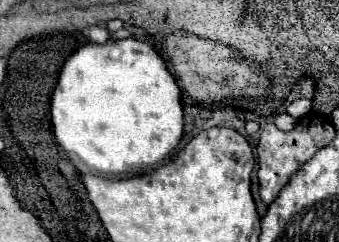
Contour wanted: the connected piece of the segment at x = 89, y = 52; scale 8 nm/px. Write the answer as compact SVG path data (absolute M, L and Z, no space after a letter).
M134 38L80 46L64 62L58 74L50 100L50 120L56 142L64 150L74 152L90 168L106 174L128 174L164 160L180 144L184 130L180 88L176 88L176 80L172 80L172 74L156 50Z

